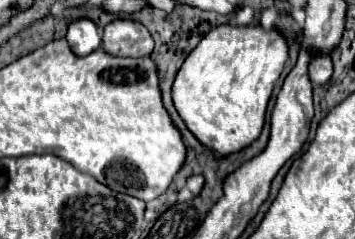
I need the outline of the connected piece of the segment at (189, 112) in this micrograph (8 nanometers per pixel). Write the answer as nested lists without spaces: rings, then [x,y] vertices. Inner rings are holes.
[[[258,23],[248,27],[218,25],[202,37],[202,41],[190,51],[190,55],[182,63],[172,85],[174,107],[182,117],[182,121],[186,123],[186,127],[192,131],[192,135],[204,147],[212,149],[218,159],[238,153],[260,137],[260,131],[264,127],[266,107],[274,91],[274,85],[284,69],[286,59],[288,59],[286,39],[276,31],[266,31]]]

